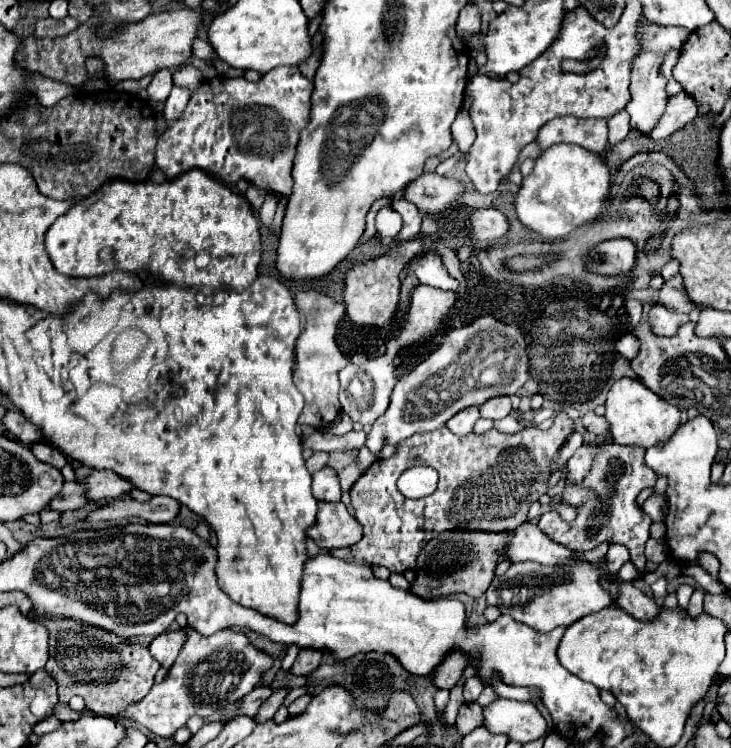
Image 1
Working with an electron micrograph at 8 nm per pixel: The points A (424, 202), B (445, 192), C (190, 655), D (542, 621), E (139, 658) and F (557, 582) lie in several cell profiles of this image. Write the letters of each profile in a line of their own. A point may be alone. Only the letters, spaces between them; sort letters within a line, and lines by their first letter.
A B
C
D F
E

